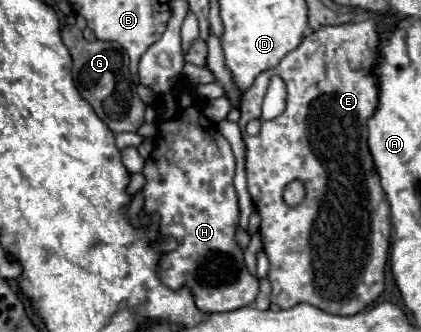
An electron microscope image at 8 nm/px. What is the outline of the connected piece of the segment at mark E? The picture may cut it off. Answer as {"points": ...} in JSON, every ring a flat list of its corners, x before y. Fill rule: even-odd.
{"points":[[371,18,341,26,321,26,305,36,299,48,289,52,275,68,261,72,241,98,239,128,247,146,247,188,261,216,259,232,265,244,263,250,271,262,271,302,279,308,291,308,307,302,329,314,353,316,369,308,383,292,383,270,389,258,391,216,389,202,377,180,367,148,367,120,377,108,377,86,375,78,371,76,371,70,379,60,379,38,375,30,377,22,379,20],[271,76,283,78,287,86,287,108,281,116,263,120,257,136,249,136,245,134,245,124,261,116,261,104],[291,180,301,180,307,188,305,200,295,208,289,208,283,202,283,188]]}

